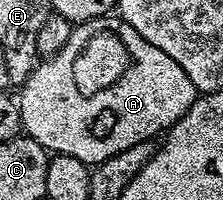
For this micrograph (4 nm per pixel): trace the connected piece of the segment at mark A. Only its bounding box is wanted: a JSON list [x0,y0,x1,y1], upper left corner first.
[16,16,200,164]

